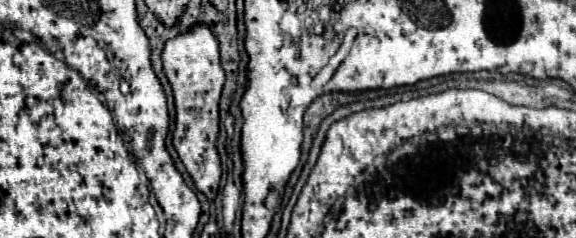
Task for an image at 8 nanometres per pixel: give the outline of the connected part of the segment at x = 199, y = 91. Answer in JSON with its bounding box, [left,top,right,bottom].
[162,24,224,201]

